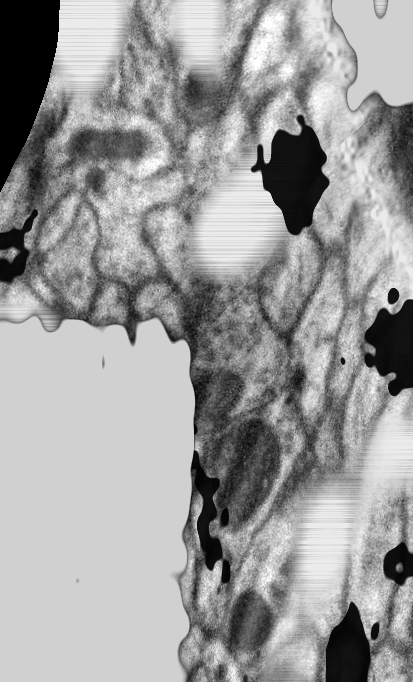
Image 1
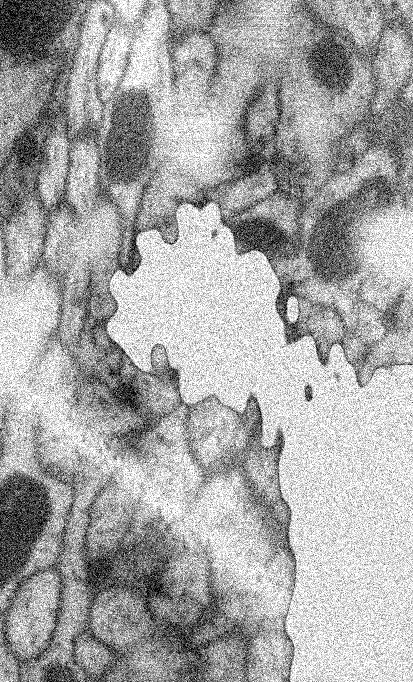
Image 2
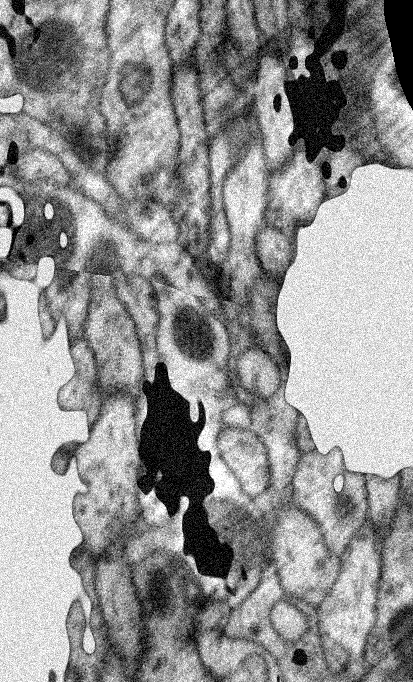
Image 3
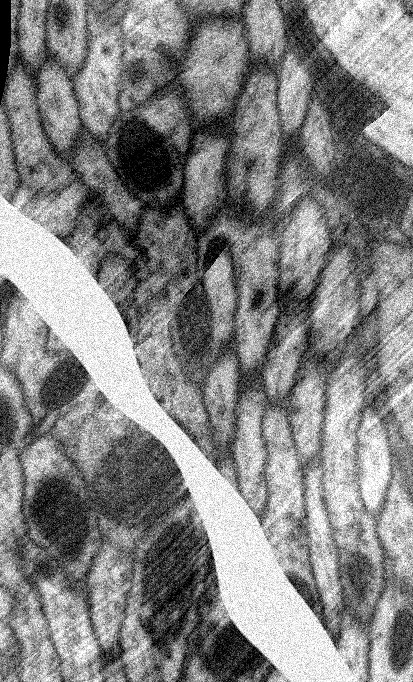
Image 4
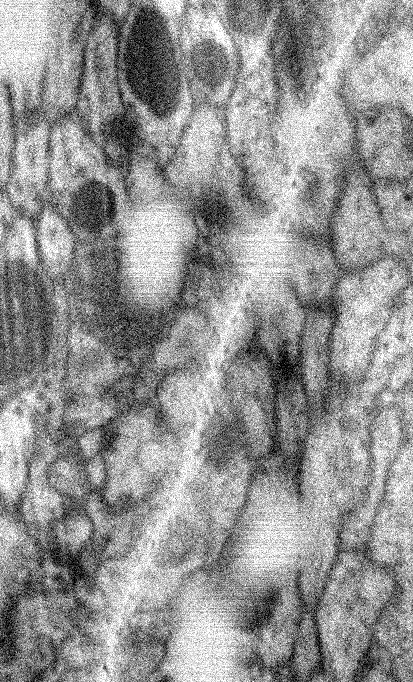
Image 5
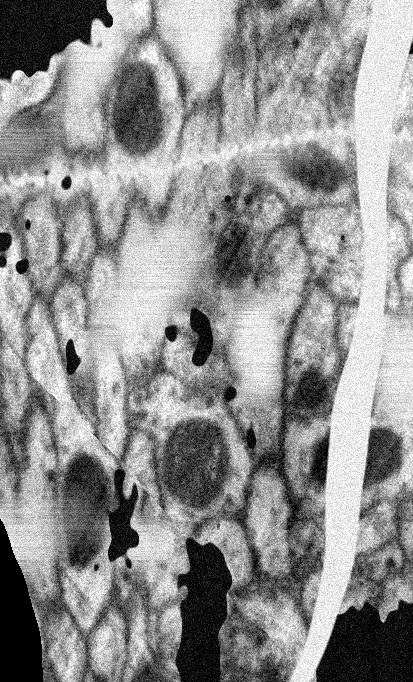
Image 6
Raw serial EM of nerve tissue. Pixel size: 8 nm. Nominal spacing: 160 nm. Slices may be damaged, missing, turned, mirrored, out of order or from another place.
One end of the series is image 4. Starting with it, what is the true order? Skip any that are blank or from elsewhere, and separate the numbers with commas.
4, 1, 6, 2, 3, 5

